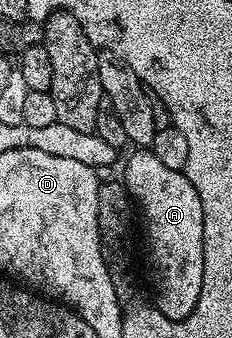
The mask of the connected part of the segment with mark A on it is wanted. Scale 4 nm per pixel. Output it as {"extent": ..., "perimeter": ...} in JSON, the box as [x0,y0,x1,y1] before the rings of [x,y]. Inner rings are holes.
{"extent":[126,150,204,320],"perimeter":[[[134,150],[126,160],[126,189],[134,201],[140,220],[146,223],[150,256],[158,271],[156,307],[170,320],[192,314],[204,282],[204,210],[198,186],[186,176],[164,166],[152,150]]]}

